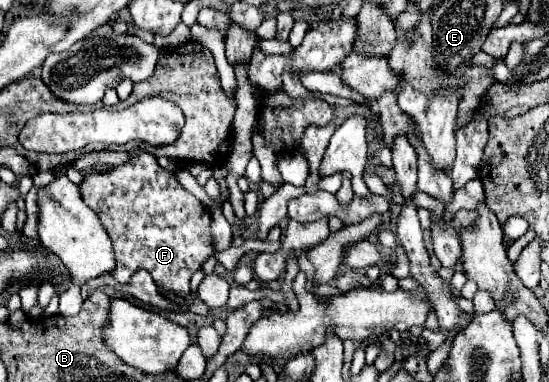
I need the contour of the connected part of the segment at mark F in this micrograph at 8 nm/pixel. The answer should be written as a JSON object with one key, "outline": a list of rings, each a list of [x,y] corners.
{"outline":[[[138,153],[126,163],[112,167],[102,173],[84,175],[80,183],[80,193],[84,203],[98,215],[108,237],[112,239],[116,253],[116,269],[110,273],[120,285],[128,285],[138,269],[146,269],[158,289],[168,289],[176,297],[184,299],[190,295],[190,277],[202,263],[214,253],[210,237],[210,211],[176,179],[174,171],[162,169],[150,153]]]}

